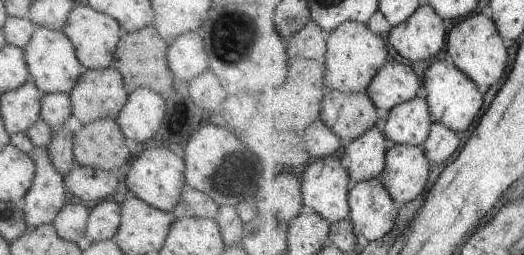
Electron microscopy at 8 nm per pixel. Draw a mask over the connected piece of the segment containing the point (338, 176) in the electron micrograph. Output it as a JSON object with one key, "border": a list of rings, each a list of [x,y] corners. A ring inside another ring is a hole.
{"border":[[[329,156],[315,159],[311,165],[301,170],[299,175],[307,210],[319,212],[331,223],[350,217],[351,206],[348,195],[356,183],[350,176],[349,170],[343,165],[342,158]]]}

